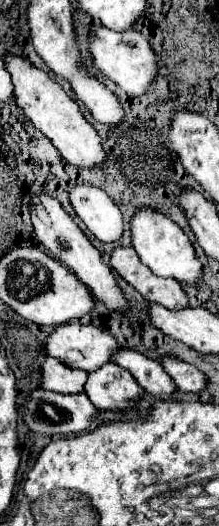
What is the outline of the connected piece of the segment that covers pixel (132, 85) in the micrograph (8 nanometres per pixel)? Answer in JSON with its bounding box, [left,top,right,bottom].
[88,25,156,97]

